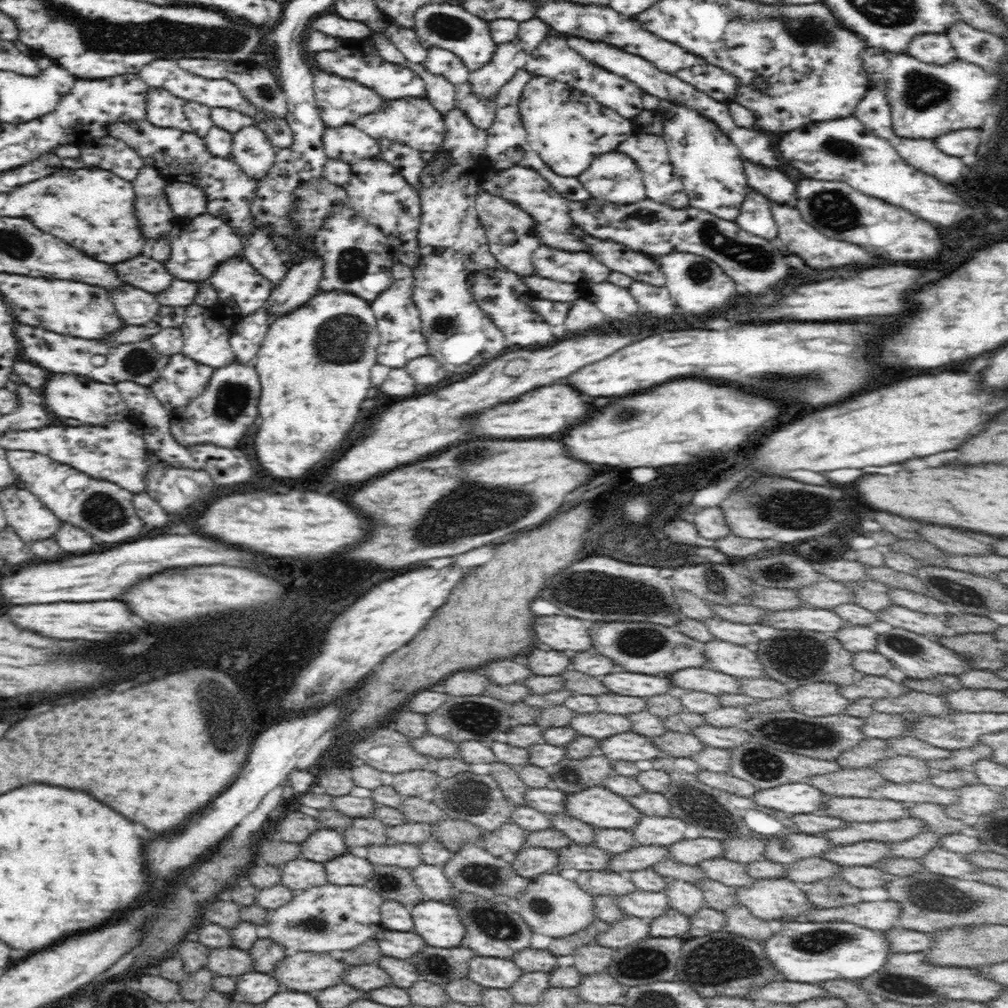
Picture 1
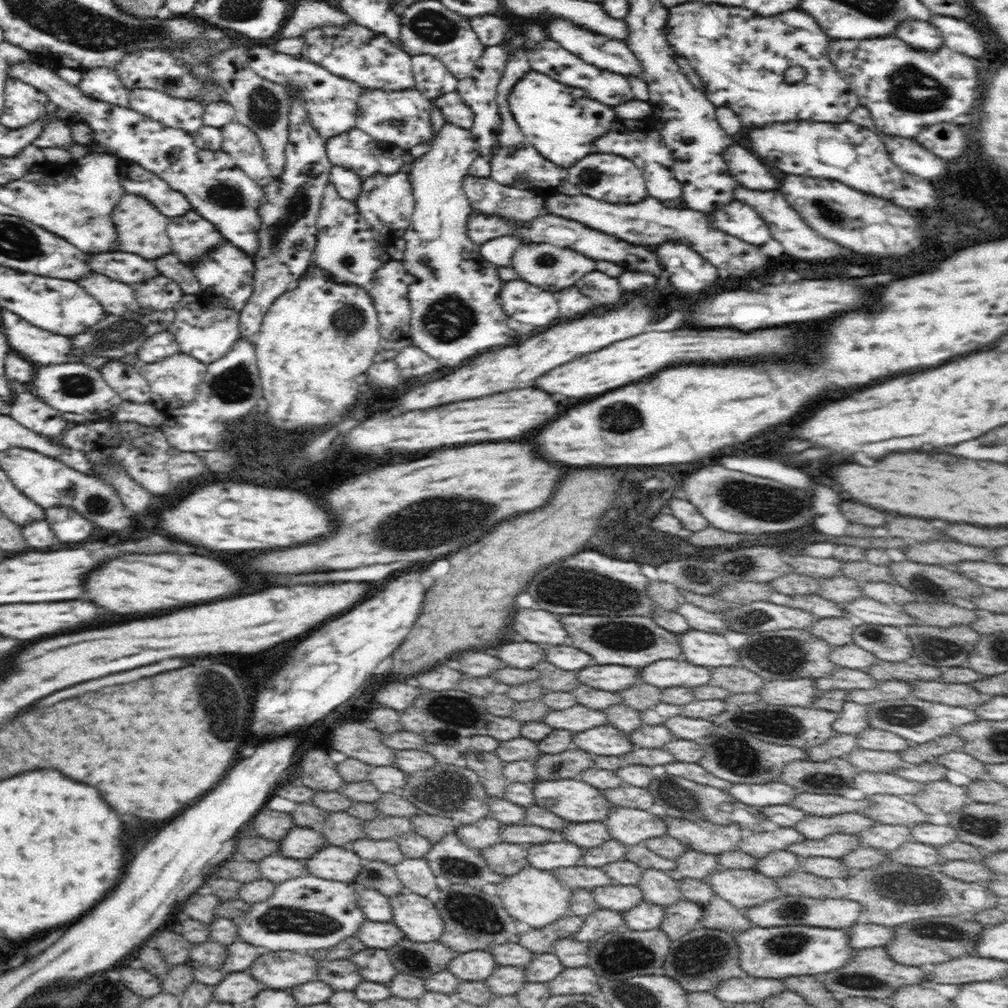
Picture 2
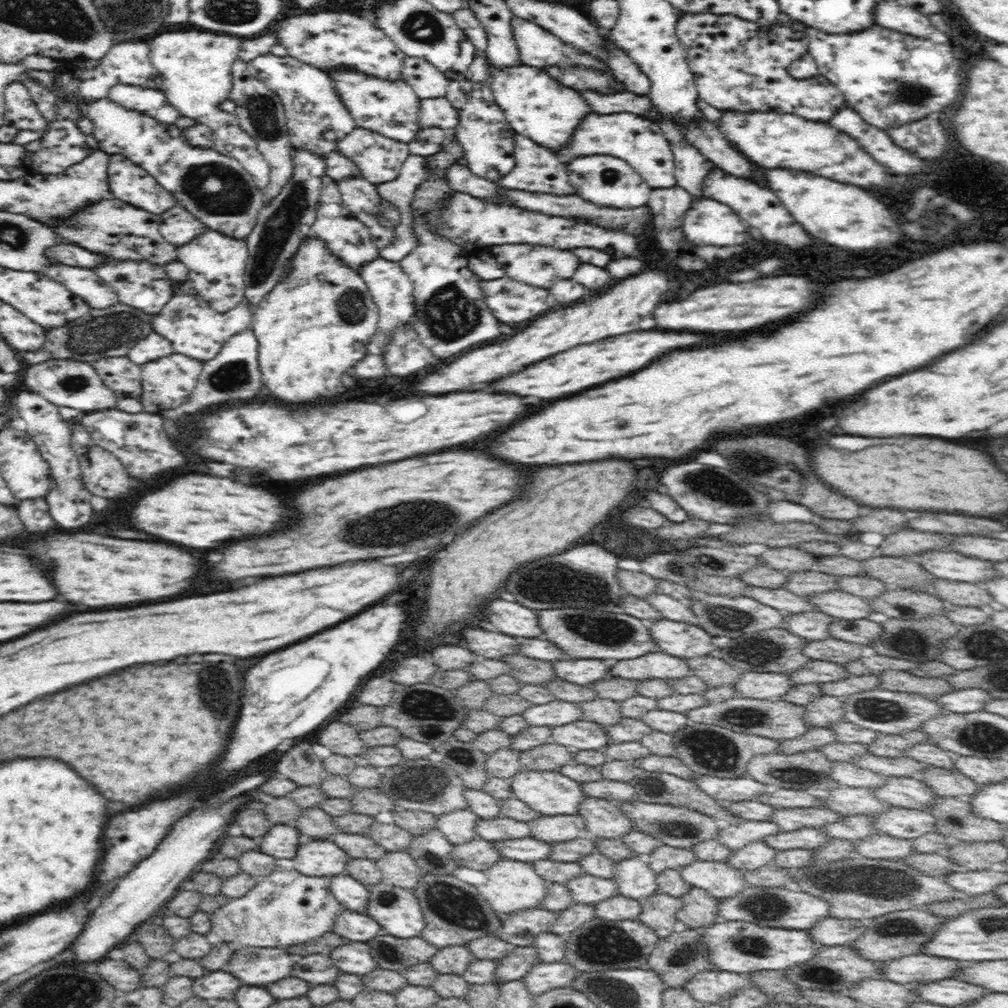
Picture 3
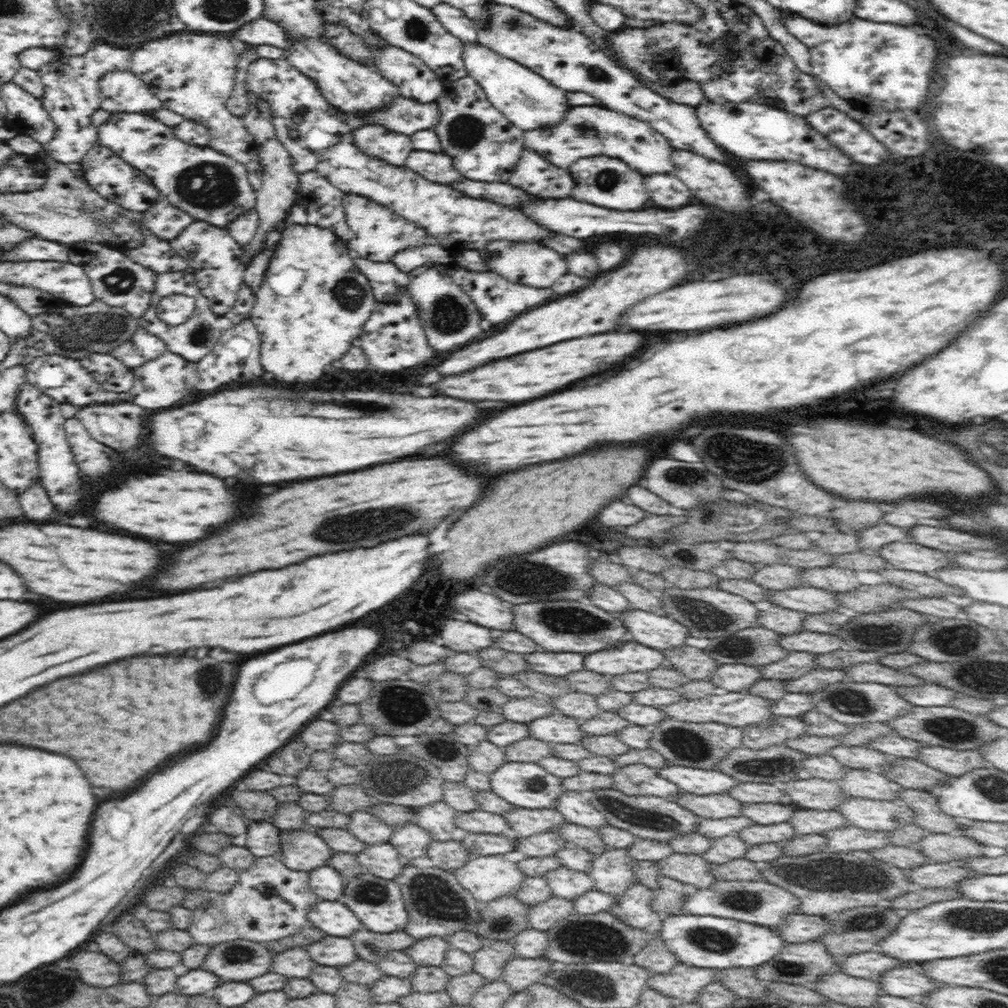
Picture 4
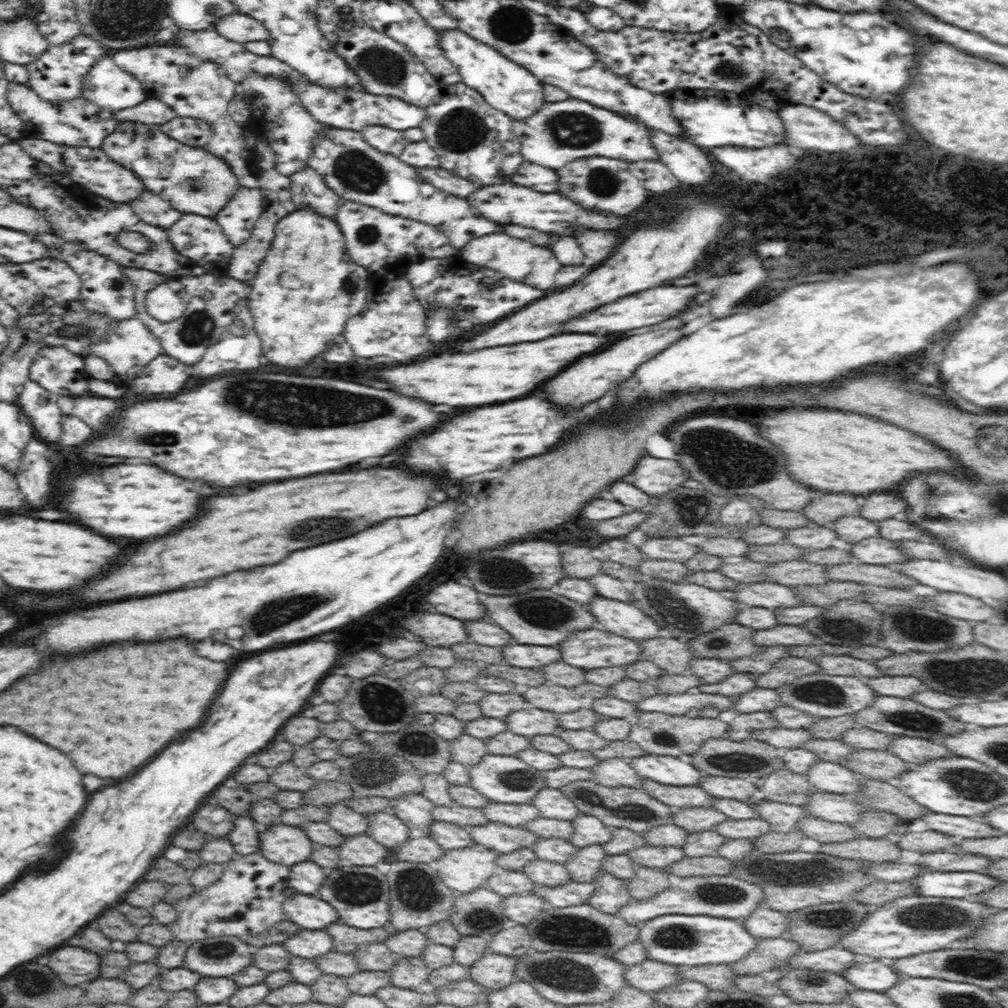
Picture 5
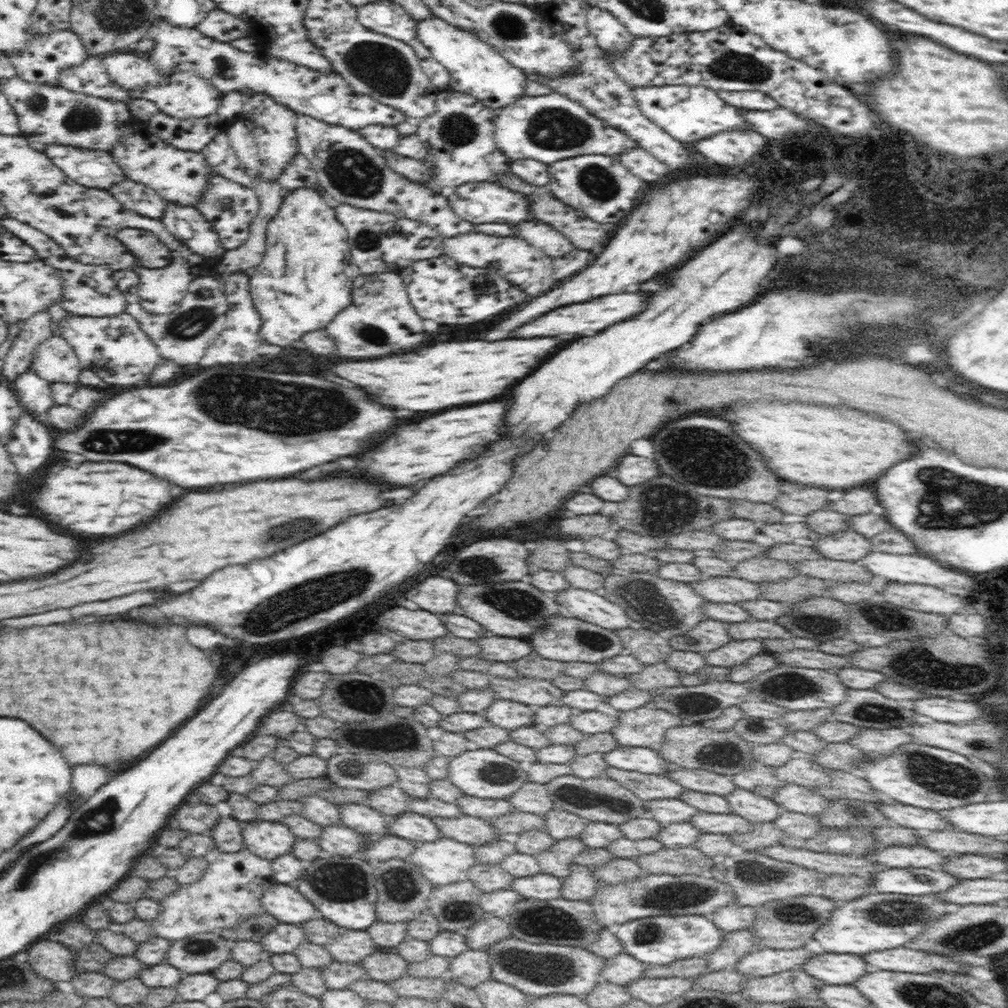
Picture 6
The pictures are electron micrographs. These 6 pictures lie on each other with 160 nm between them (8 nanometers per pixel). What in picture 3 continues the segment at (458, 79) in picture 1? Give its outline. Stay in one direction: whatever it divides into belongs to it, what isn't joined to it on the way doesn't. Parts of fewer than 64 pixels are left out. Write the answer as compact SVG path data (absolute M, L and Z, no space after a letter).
M405 55L401 79L408 83L420 99L444 97L449 78L426 59Z

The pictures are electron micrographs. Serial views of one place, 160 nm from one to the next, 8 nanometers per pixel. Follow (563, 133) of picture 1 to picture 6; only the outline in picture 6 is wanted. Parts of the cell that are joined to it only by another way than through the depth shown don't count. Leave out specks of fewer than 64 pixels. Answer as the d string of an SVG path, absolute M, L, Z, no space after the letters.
M433 15L417 21L417 37L429 49L431 56L450 73L447 88L470 94L491 109L511 105L523 97L528 82L525 72L508 62L501 53L482 42L475 34Z

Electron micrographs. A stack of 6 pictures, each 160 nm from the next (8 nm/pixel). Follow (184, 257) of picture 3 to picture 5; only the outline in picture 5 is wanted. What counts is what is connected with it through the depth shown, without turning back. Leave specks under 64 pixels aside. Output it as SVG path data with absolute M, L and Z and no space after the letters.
M183 213L182 218L176 224L170 226L168 230L169 239L176 251L182 256L192 258L200 266L210 266L210 264L227 264L229 258L235 250L235 246L228 240L223 233L224 230L218 225L213 218L206 216L196 216L192 213Z

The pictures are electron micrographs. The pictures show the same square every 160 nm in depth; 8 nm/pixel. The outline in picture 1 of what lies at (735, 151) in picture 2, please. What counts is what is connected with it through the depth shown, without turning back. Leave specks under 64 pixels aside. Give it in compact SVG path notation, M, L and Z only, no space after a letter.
M744 159L748 187L780 204L796 204L796 184L776 168L767 168Z

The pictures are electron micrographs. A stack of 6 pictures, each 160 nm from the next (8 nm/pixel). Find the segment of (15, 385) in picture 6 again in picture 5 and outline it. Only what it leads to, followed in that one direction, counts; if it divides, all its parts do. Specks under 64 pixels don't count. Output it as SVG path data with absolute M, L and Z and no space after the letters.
M28 379L21 387L15 402L20 410L36 428L35 434L44 438L44 442L60 440L61 408L58 406L58 395L42 388L40 384Z

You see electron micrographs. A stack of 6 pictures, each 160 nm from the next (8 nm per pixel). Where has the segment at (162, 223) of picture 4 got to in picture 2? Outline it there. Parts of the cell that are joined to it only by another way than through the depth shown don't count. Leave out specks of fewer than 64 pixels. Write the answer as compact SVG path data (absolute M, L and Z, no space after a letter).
M192 210L171 217L166 232L170 236L172 252L184 264L192 264L203 257L206 251L224 241L212 223Z

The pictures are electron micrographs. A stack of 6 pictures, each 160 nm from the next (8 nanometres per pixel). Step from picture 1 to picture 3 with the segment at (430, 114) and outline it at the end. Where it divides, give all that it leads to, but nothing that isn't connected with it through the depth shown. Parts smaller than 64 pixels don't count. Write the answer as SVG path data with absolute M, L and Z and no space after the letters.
M342 69L330 70L330 78L334 81L337 95L354 117L357 127L378 132L392 140L409 143L422 129L418 124L418 109L421 99L412 87L401 78L395 81L384 80Z

